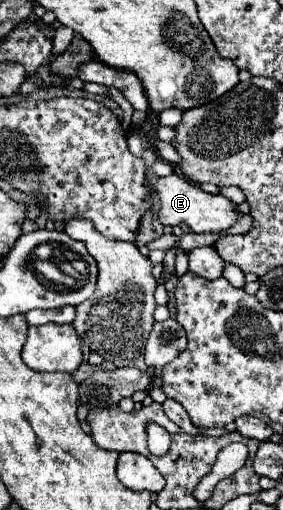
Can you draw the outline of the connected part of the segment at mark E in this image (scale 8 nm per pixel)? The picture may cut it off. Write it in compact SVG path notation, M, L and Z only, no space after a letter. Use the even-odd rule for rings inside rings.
M172 174L166 178L158 178L154 184L154 192L160 200L160 212L158 212L158 220L162 226L180 226L186 224L192 232L202 234L202 232L222 232L228 230L232 224L238 222L240 214L234 210L234 204L224 198L222 194L214 196L204 192L200 186L188 182L186 178Z

